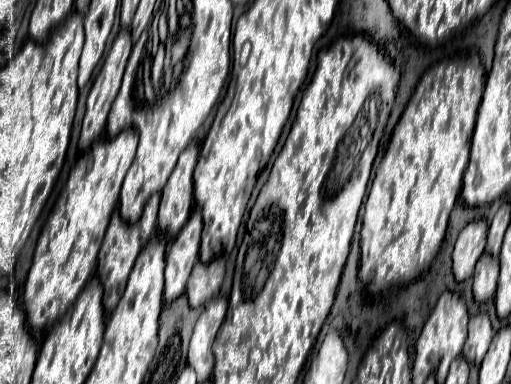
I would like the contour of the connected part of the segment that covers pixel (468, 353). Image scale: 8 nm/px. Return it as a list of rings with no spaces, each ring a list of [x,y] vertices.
[[[478,313],[474,317],[470,317],[470,323],[468,323],[468,339],[466,339],[466,345],[464,345],[464,357],[470,361],[470,363],[476,363],[480,365],[488,347],[490,347],[490,341],[494,336],[494,330],[490,325],[490,319],[488,319],[488,313]]]

